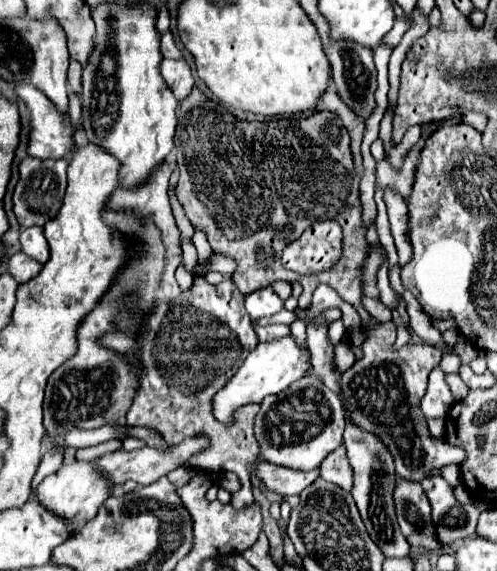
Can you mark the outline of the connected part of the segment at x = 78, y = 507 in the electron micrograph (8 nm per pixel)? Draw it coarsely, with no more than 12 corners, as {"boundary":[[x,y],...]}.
{"boundary":[[93,461],[65,463],[37,489],[39,503],[77,527],[113,485]]}

